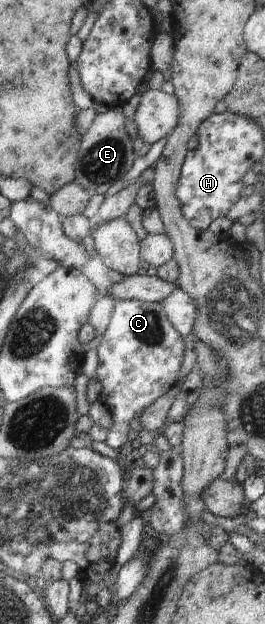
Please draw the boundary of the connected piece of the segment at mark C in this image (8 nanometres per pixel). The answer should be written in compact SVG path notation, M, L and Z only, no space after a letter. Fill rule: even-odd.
M116 300L108 325L101 335L100 344L95 348L97 367L94 377L101 385L98 400L110 412L112 425L107 428L105 442L108 447L119 450L127 441L130 420L139 417L154 400L158 399L176 383L178 370L184 351L183 337L170 325L159 303L141 302L138 300Z

